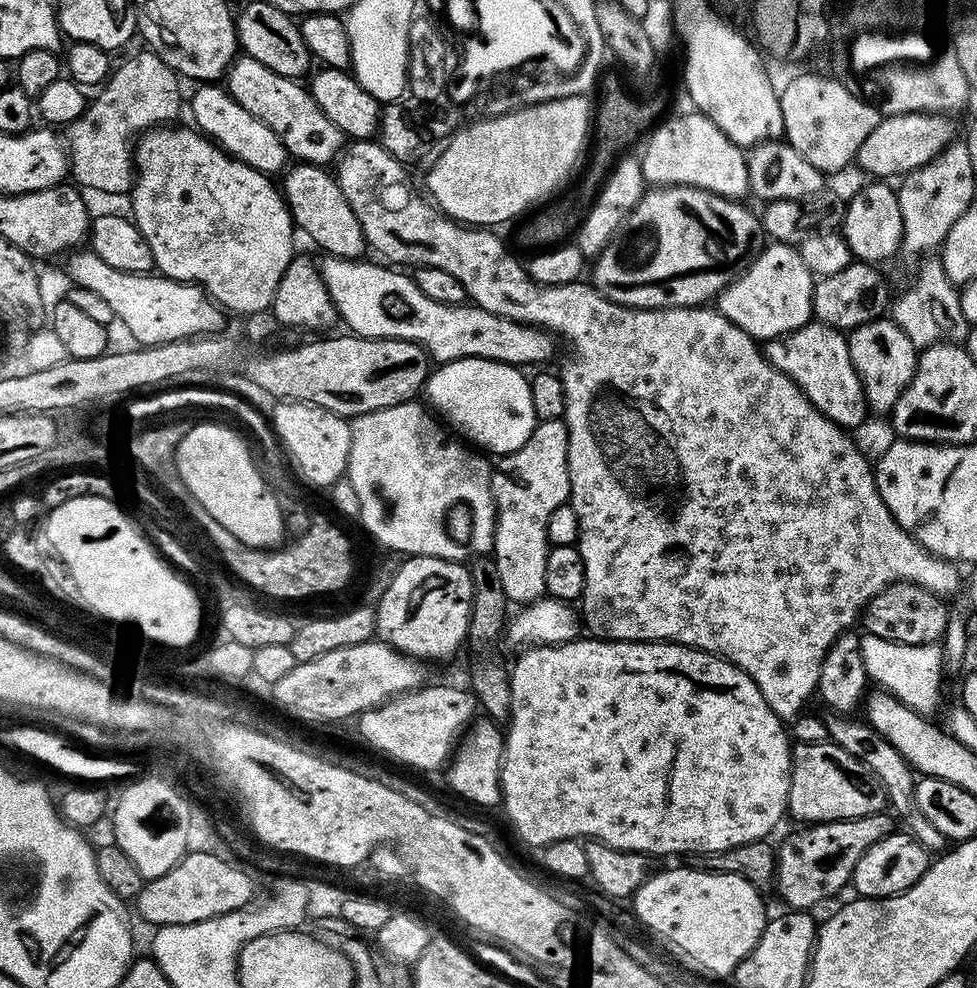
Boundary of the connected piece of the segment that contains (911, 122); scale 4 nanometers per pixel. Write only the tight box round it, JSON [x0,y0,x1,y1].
[858,114,956,178]

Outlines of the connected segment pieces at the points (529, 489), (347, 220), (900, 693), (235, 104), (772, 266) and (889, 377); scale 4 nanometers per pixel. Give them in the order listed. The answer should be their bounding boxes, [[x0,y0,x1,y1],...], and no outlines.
[[491,427,572,606],[282,162,366,260],[860,632,944,714],[195,86,290,175],[718,246,817,342],[847,318,918,405]]

